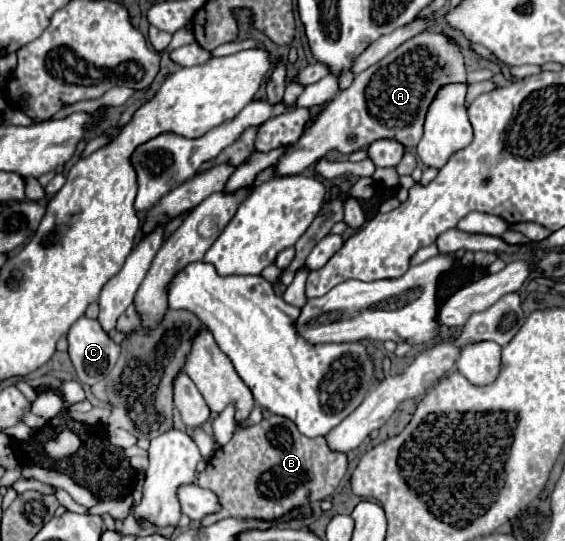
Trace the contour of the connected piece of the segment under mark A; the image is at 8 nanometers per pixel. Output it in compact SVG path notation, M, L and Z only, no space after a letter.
M422 32L406 40L384 60L360 72L350 88L338 92L316 116L308 132L302 134L302 138L280 158L276 170L260 172L254 186L274 176L302 174L310 164L324 158L330 150L352 154L356 150L366 150L374 140L382 138L394 138L406 148L414 148L424 132L428 104L432 104L436 92L444 84L454 82L466 82L464 58L458 44L450 42L442 32Z

